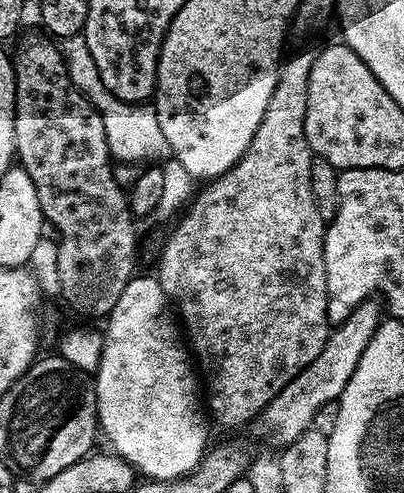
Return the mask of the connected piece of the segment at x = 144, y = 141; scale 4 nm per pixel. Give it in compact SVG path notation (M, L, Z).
M82 34L65 39L61 43L60 49L62 57L66 59L66 65L70 67L71 80L78 85L79 90L98 107L99 112L102 114L111 159L117 160L119 163L122 161L146 164L151 160L162 160L158 158L167 157L170 154L170 145L168 140L164 140L164 131L160 129L158 113L146 104L121 102L102 83L100 72L92 60L92 52L88 52L88 44Z

